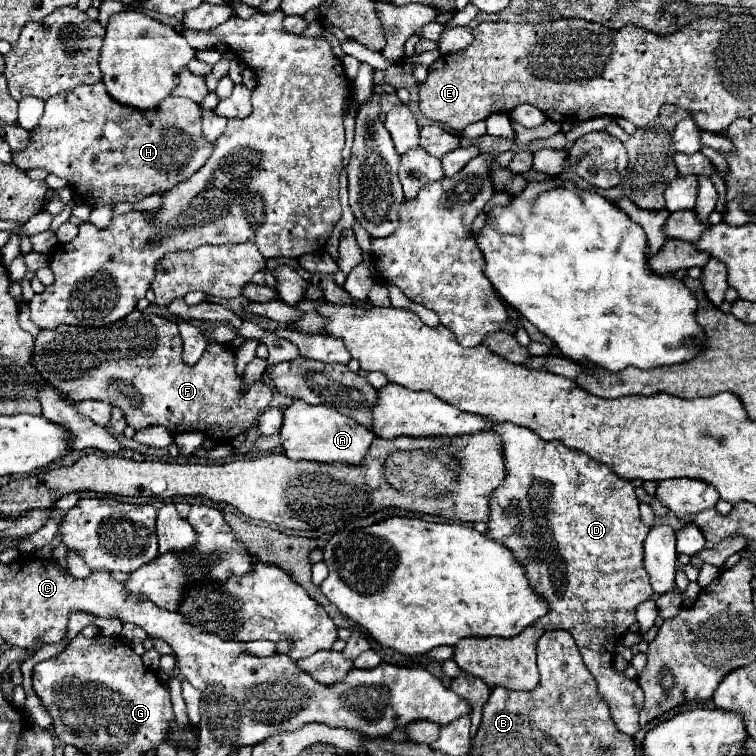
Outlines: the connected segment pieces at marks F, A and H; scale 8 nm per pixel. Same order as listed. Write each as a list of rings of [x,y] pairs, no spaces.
[[[137,310],[111,326],[59,326],[55,330],[41,330],[35,336],[33,366],[47,384],[59,388],[75,402],[103,400],[121,408],[127,424],[135,430],[143,430],[147,426],[165,426],[173,436],[181,432],[201,432],[205,438],[211,438],[217,444],[227,444],[241,432],[247,432],[255,424],[257,414],[271,404],[273,390],[263,382],[255,382],[245,396],[239,394],[243,380],[235,372],[235,350],[231,346],[209,344],[195,366],[183,362],[181,350],[183,344],[179,328],[173,320]]]
[[[293,400],[283,408],[283,424],[279,430],[281,446],[285,456],[291,460],[315,460],[315,462],[345,462],[345,464],[361,464],[367,448],[371,446],[375,434],[357,424],[351,416],[345,416],[329,406],[313,406],[303,400]]]
[[[81,84],[45,102],[45,112],[39,124],[29,130],[29,144],[13,152],[13,162],[21,170],[45,168],[55,176],[61,176],[77,192],[79,200],[89,206],[139,202],[153,192],[167,192],[175,184],[191,178],[211,156],[213,144],[203,138],[201,132],[201,108],[179,96],[169,96],[151,112],[139,112],[111,100],[99,84]]]

